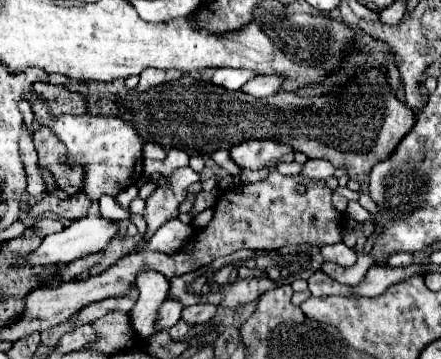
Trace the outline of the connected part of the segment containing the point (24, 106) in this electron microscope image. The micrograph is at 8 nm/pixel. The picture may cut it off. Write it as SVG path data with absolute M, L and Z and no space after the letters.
M23 100L19 102L19 110L21 111L22 117L23 117L23 121L25 126L27 127L27 129L29 129L29 133L31 133L31 136L33 136L33 112L31 110L30 104Z

